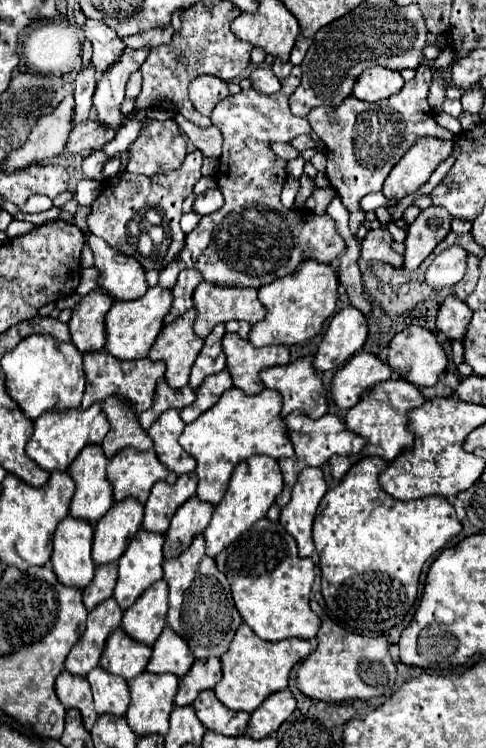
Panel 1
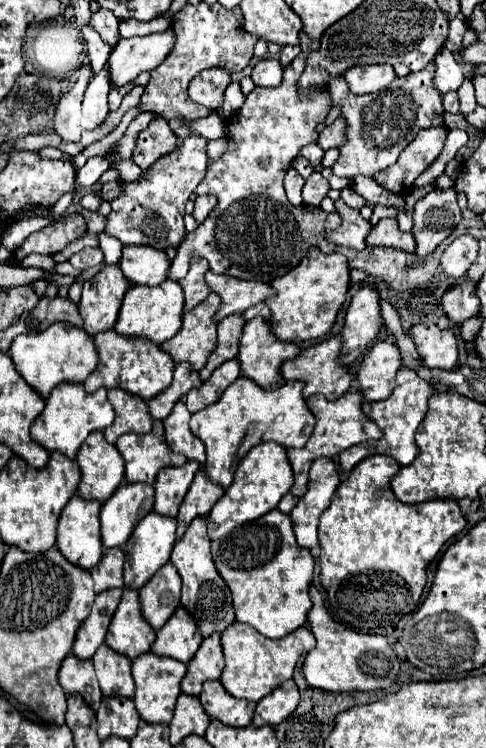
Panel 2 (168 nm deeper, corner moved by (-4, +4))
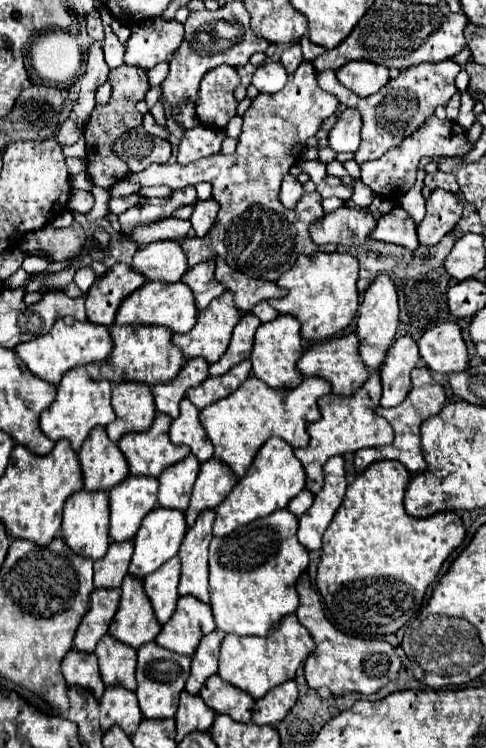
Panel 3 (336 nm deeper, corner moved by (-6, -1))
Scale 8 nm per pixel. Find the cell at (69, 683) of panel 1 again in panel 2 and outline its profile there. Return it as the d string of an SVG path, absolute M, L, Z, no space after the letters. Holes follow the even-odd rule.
M66 656L58 680L66 694L80 694L94 712L100 708L102 694L94 674L94 664L90 660L78 660L76 656Z

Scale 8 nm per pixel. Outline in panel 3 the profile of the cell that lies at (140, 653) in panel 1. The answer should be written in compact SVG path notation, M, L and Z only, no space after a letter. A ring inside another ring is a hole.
M126 575L120 589L120 607L112 619L114 625L110 633L118 641L132 647L140 647L148 641L154 641L162 625L154 617L154 609L144 593L142 581L138 581L138 577Z

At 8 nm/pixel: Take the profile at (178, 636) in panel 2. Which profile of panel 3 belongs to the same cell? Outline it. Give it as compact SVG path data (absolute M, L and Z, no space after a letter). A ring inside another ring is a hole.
M180 597L178 607L170 621L162 625L162 631L156 637L156 643L182 653L192 655L202 639L202 635L212 633L216 629L214 617L210 613L210 605L204 601L198 601L196 597Z

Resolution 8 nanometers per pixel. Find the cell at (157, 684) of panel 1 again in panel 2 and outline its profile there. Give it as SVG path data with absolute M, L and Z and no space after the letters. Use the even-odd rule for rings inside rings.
M146 652L144 656L138 656L132 662L132 676L136 682L136 696L134 704L140 714L140 718L148 724L168 724L174 714L174 704L180 694L180 682L186 674L186 666L178 660L156 656L152 652Z

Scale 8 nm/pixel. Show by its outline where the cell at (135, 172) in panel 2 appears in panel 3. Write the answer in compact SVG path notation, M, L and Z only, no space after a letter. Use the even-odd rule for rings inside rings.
M302 61L302 65L288 75L284 89L274 95L260 93L252 101L250 109L244 113L242 133L232 155L216 155L190 165L154 163L140 173L130 173L126 179L146 187L166 185L170 189L182 189L186 185L208 181L212 185L212 199L220 203L220 215L206 237L182 241L188 267L222 255L232 269L256 279L278 281L278 277L296 263L300 253L310 255L320 251L320 247L310 239L308 225L324 215L322 197L318 193L306 193L294 209L286 209L278 201L278 193L282 177L298 161L306 139L316 135L320 123L330 117L336 107L336 97L318 87L312 63Z

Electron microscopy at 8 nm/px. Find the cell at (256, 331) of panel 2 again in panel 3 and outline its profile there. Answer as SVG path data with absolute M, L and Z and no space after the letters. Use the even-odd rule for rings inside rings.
M278 315L274 321L262 323L256 331L254 349L250 355L254 377L262 379L266 385L274 389L290 389L302 383L302 373L298 373L298 359L302 357L302 341L300 341L300 323L294 315Z

